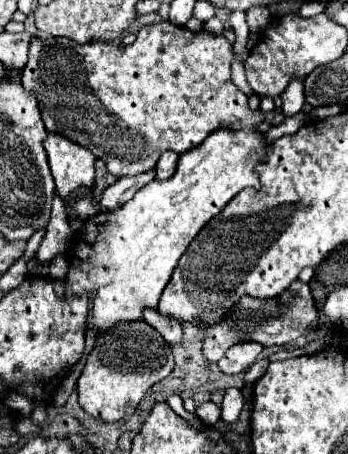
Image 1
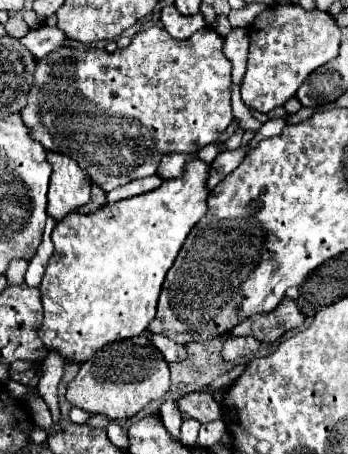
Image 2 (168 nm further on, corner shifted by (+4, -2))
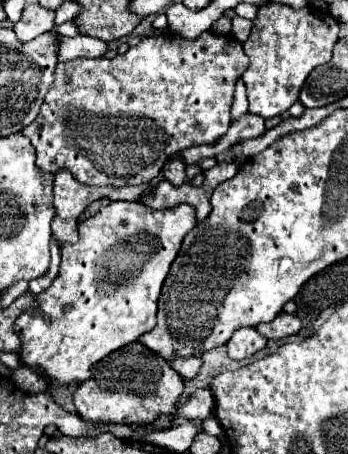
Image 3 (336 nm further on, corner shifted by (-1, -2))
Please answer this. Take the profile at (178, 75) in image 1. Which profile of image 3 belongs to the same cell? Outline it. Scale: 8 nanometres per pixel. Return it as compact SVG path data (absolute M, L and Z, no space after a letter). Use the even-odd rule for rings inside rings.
M203 32L195 40L183 40L171 34L147 36L115 58L101 56L59 62L41 112L23 128L23 134L37 150L37 166L47 172L67 168L87 186L119 188L147 184L161 172L173 152L211 144L229 130L235 82L247 64L243 44L231 34L219 36L215 32Z

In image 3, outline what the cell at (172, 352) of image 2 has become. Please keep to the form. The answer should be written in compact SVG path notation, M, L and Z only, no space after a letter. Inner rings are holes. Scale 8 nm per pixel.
M175 356L171 362L169 362L169 366L175 370L175 372L179 372L185 380L191 380L191 378L195 378L197 376L197 372L199 372L199 368L201 368L201 358L199 356L189 356L189 358L179 358L179 356Z

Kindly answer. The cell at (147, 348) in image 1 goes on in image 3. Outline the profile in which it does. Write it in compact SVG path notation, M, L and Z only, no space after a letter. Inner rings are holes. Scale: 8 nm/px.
M131 342L91 368L91 378L81 382L73 394L79 416L87 422L149 424L161 414L173 414L175 400L183 392L183 378L157 352L141 342Z

